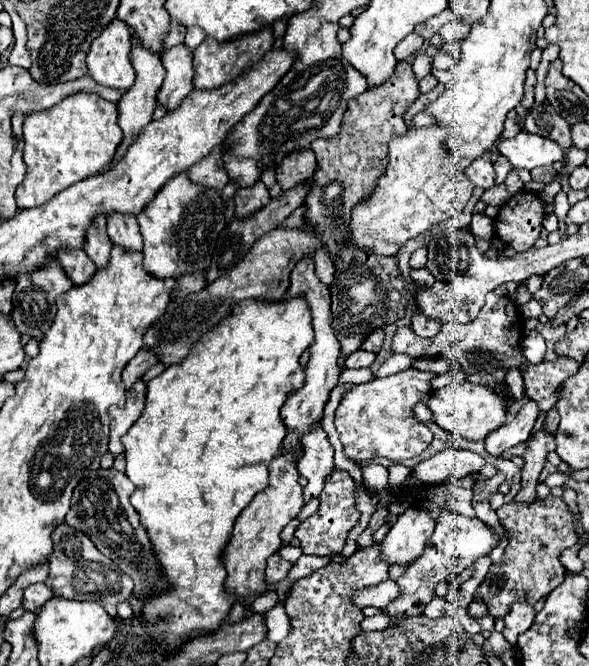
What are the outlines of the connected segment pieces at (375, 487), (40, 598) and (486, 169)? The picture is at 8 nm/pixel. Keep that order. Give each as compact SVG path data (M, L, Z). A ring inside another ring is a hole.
M371 464L371 466L361 466L363 474L363 484L371 492L381 492L387 488L387 468L381 464Z
M31 584L29 588L25 588L23 608L25 610L39 610L51 598L53 598L53 592L45 584Z
M487 154L475 158L465 174L475 186L479 186L483 190L489 190L495 186L495 168L493 168L493 162L489 160Z

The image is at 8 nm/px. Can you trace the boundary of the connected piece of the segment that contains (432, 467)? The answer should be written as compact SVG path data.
M447 448L429 460L423 460L411 468L413 476L423 484L439 484L453 478L463 478L473 474L485 464L485 460L469 450L455 450Z

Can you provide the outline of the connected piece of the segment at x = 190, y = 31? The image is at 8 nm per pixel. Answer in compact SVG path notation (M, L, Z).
M187 26L187 36L185 36L185 44L189 48L197 48L205 38L205 30L199 26Z

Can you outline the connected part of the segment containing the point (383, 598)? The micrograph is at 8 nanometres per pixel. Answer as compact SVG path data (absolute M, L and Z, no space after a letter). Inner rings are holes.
M385 580L377 586L371 588L363 588L361 592L353 594L353 604L365 608L365 606L377 606L377 608L385 608L389 602L393 602L397 596L401 594L399 586L393 580Z

